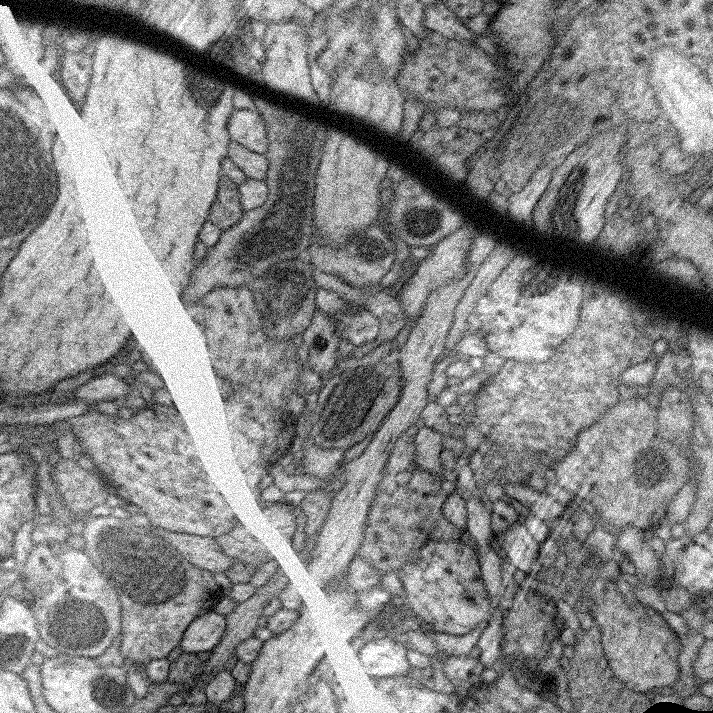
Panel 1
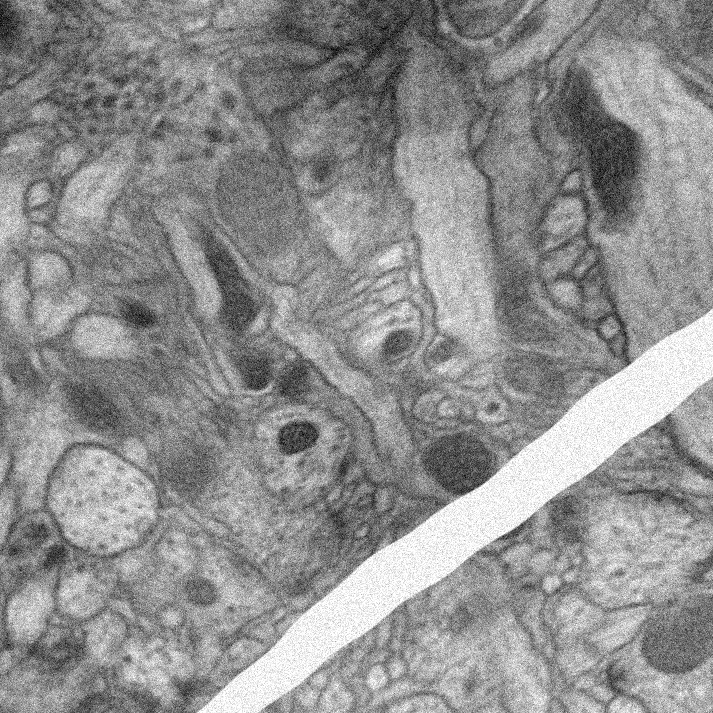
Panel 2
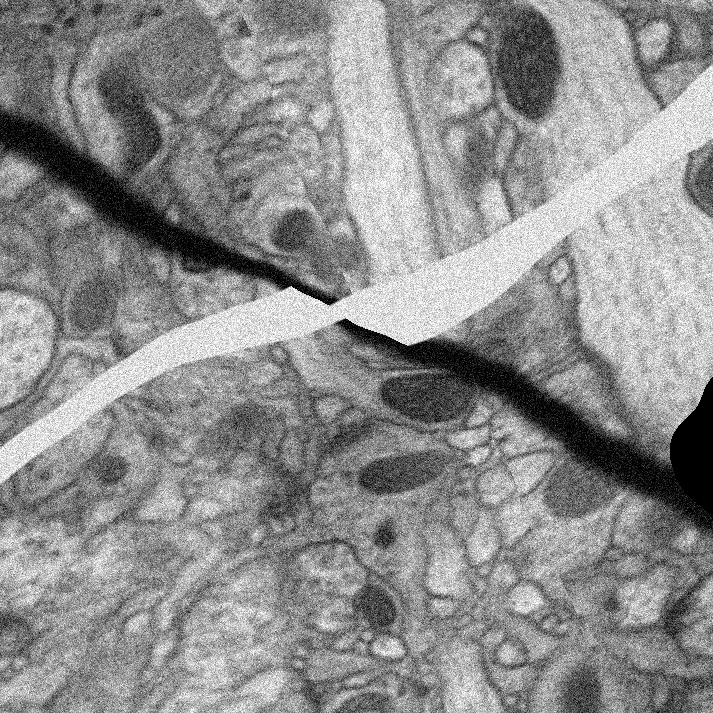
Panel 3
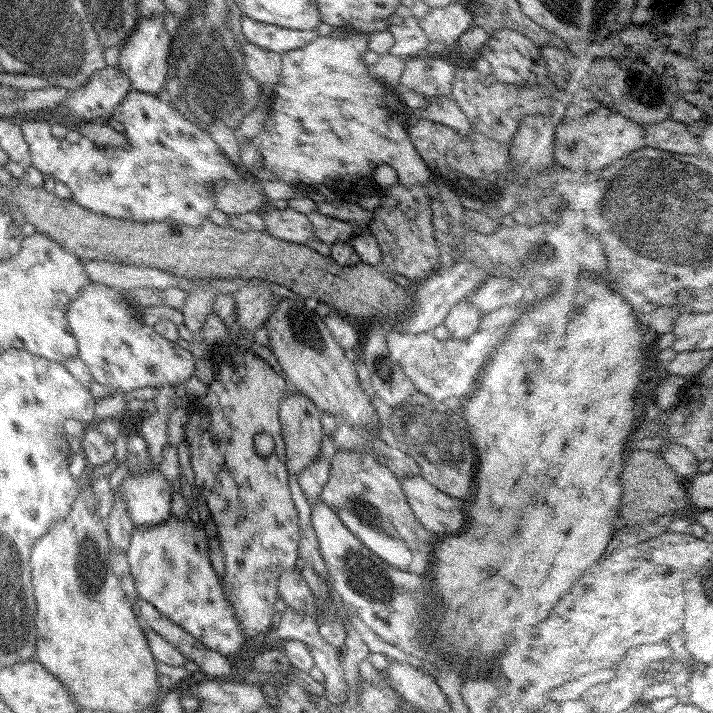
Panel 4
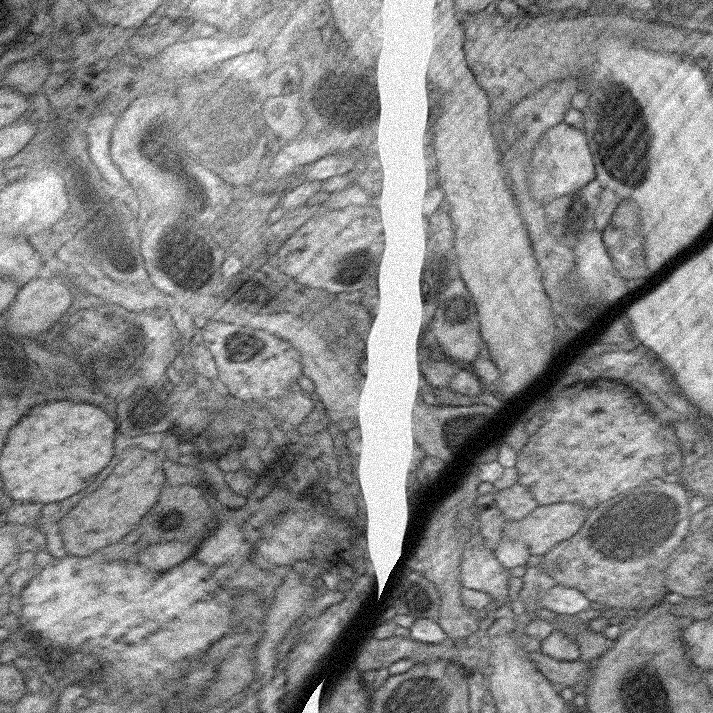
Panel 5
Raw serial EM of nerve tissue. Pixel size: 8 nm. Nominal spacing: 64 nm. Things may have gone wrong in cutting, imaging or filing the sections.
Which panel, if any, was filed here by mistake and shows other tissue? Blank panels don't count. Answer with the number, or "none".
4

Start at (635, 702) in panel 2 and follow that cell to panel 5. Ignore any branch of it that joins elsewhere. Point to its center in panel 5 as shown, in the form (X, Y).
(559, 599)

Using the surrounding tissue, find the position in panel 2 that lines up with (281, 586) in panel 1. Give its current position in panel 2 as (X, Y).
(549, 686)

